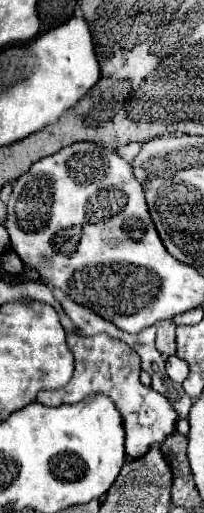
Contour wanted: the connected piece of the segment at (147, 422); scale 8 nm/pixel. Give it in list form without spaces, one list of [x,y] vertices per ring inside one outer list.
[[[69,333],[67,345],[75,355],[73,377],[65,387],[57,391],[41,391],[41,395],[37,395],[37,401],[41,405],[47,405],[47,407],[57,407],[63,403],[71,405],[93,393],[103,393],[111,397],[123,417],[123,425],[127,431],[125,451],[131,457],[145,455],[149,447],[163,443],[163,439],[175,431],[177,413],[173,411],[171,403],[163,395],[153,391],[151,387],[141,385],[139,359],[137,359],[137,353],[127,343],[121,343],[119,339],[113,339],[109,335],[81,337],[81,335]]]

